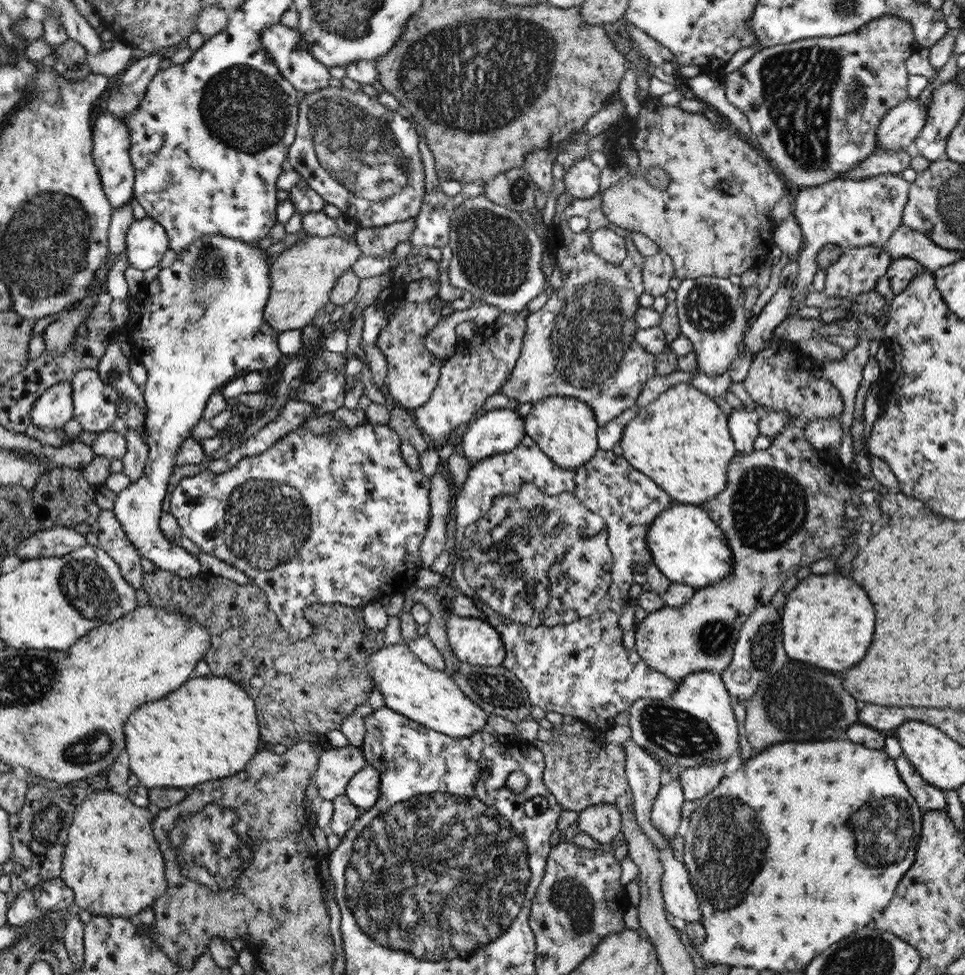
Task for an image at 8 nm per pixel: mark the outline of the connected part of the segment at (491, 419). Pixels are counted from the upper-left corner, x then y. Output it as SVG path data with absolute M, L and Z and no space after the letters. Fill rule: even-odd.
M518 409L485 411L472 420L472 424L470 424L464 434L460 434L461 437L458 441L454 441L453 449L468 460L470 467L476 462L480 462L480 460L502 454L503 452L510 452L510 450L520 444L522 437L526 435L524 420L525 417L519 414Z

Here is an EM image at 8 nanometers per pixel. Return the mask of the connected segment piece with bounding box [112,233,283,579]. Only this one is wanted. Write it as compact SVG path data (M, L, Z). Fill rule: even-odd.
M218 233L204 235L196 241L192 242L192 245L188 246L188 249L177 253L178 258L174 260L174 263L170 268L164 268L160 270L160 274L156 276L155 280L152 280L150 284L144 285L143 288L134 296L129 297L129 312L130 317L126 322L126 325L121 332L130 348L132 348L133 356L141 360L141 363L147 370L147 380L144 386L143 397L145 398L145 404L147 407L145 420L143 423L144 432L146 434L145 441L148 445L148 460L146 460L146 466L144 468L144 476L140 480L130 484L124 490L117 493L117 498L114 503L114 514L119 519L120 525L123 526L124 532L128 535L128 539L131 540L132 545L136 547L138 554L148 558L158 569L164 569L170 571L172 574L180 575L182 578L192 578L200 573L200 561L193 554L186 551L179 544L171 543L163 534L162 528L159 526L160 517L163 516L162 502L166 498L166 492L168 492L168 480L172 474L173 468L176 466L176 451L182 447L182 444L190 438L191 432L195 427L194 424L198 422L202 410L207 407L207 402L211 399L211 395L217 391L220 391L222 387L233 379L242 377L251 372L259 372L259 370L268 370L274 367L280 361L283 361L282 354L278 346L278 338L276 334L256 334L260 330L260 326L264 323L263 312L266 308L268 298L271 295L271 258L266 256L264 249L258 247L256 242L247 243L242 239L234 239L228 237L228 235L220 235Z

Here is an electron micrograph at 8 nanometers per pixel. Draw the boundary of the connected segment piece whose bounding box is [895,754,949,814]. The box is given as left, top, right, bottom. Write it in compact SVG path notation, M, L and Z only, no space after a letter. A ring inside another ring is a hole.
M903 754L895 760L895 768L908 787L910 794L914 797L914 801L922 814L932 811L949 812L946 793L925 782Z

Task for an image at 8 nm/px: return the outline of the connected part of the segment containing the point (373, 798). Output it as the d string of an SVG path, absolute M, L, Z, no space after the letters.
M366 766L352 778L346 795L362 812L373 808L380 796L381 775L377 768Z

